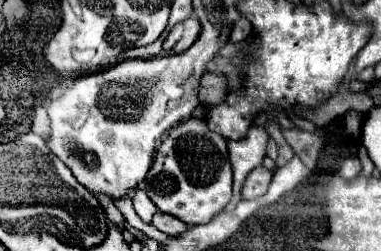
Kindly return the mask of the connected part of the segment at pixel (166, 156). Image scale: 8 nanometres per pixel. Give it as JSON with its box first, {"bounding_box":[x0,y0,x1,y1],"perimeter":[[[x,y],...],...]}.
{"bounding_box":[146,117,232,225],"perimeter":[[[188,117],[180,121],[168,131],[154,153],[152,167],[146,175],[146,193],[162,213],[174,215],[186,225],[208,223],[232,197],[228,141],[212,133],[202,119]]]}

